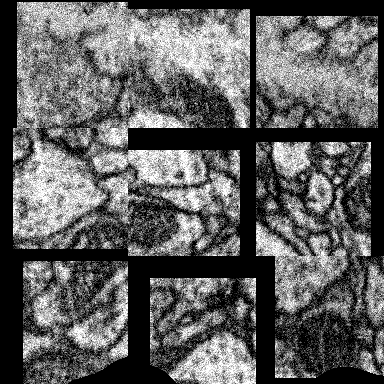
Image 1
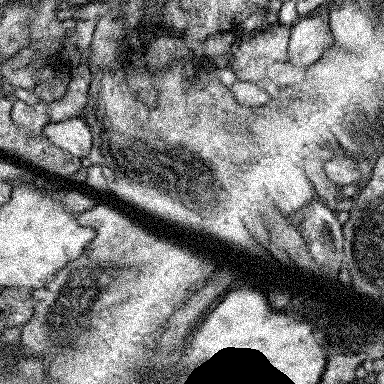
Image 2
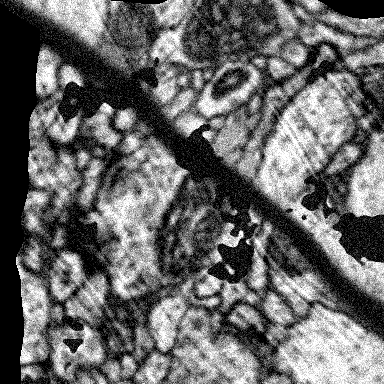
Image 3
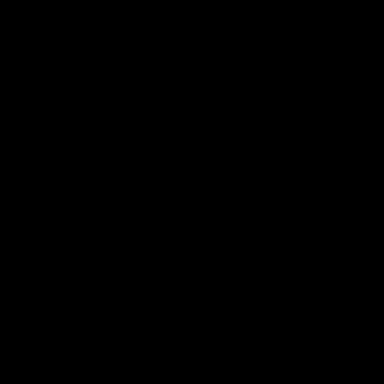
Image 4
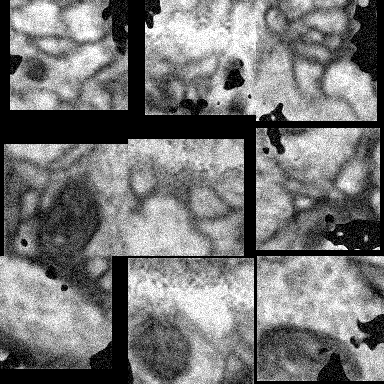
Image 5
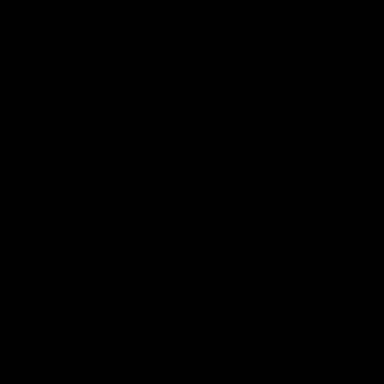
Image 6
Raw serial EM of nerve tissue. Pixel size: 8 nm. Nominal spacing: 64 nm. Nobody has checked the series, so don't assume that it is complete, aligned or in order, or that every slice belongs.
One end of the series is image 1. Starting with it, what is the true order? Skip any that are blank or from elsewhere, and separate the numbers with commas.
1, 2, 3, 5

